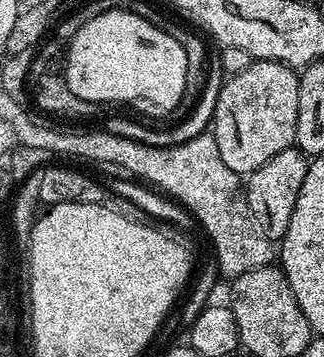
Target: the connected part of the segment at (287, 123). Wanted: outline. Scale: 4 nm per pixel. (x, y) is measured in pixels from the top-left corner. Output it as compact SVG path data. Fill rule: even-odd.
M254 60L243 72L226 77L221 83L219 100L215 104L211 133L215 136L215 144L219 144L219 152L227 168L236 174L248 176L255 168L267 164L271 156L290 149L297 136L297 117L299 116L299 84L298 71L292 66L284 66L281 62Z

